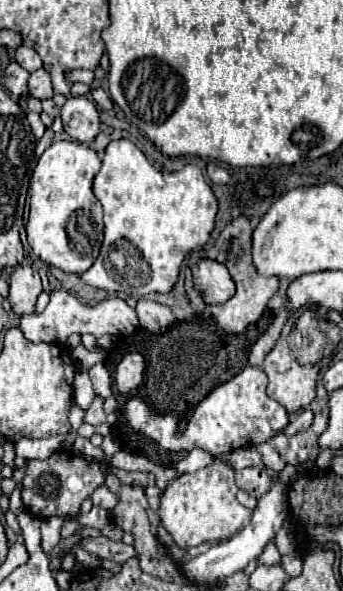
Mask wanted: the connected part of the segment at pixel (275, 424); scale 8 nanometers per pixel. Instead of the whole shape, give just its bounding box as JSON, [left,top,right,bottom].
[125,366,289,454]

